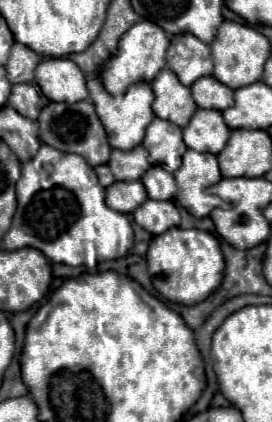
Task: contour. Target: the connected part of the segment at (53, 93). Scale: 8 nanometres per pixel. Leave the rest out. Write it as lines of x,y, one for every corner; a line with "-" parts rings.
67,57
43,59
37,65
35,83
41,87
43,95
51,101
77,103
89,97
85,73

